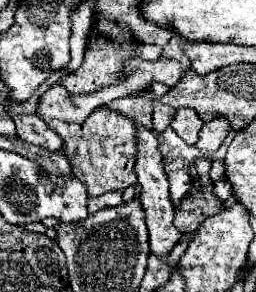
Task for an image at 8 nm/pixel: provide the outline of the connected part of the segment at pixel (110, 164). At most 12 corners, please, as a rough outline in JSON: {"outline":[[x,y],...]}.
{"outline":[[46,120],[90,196],[136,186],[136,122]]}

